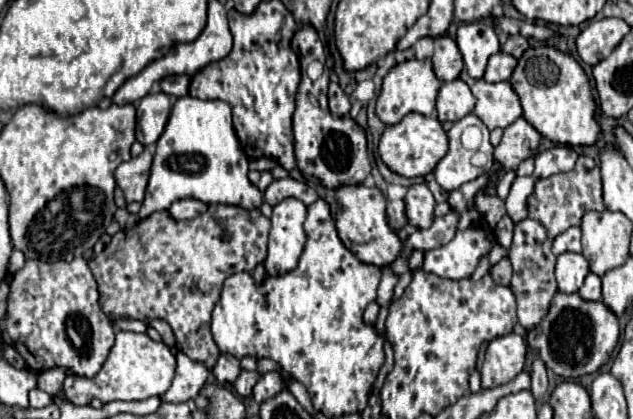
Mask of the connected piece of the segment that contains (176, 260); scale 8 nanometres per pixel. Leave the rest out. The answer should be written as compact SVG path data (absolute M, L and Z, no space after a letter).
M211 204L209 210L193 220L175 220L169 216L167 210L161 210L161 212L153 212L151 216L147 216L145 220L139 220L131 230L119 230L113 240L105 246L103 252L95 254L95 258L89 260L89 268L95 276L95 282L99 286L99 304L101 304L101 310L107 314L107 316L115 316L117 320L119 318L129 318L129 320L149 320L149 318L159 318L159 320L165 320L173 334L175 334L175 340L177 340L177 348L183 350L191 360L199 360L203 362L209 370L213 368L213 362L217 362L219 358L219 350L217 350L217 344L211 344L211 312L213 312L213 306L217 304L219 300L219 294L221 294L221 286L223 286L223 280L235 272L253 272L255 266L259 262L265 260L265 254L267 254L267 236L269 236L269 228L271 228L271 222L269 218L265 218L259 210L243 210L239 206L225 206L225 204Z

